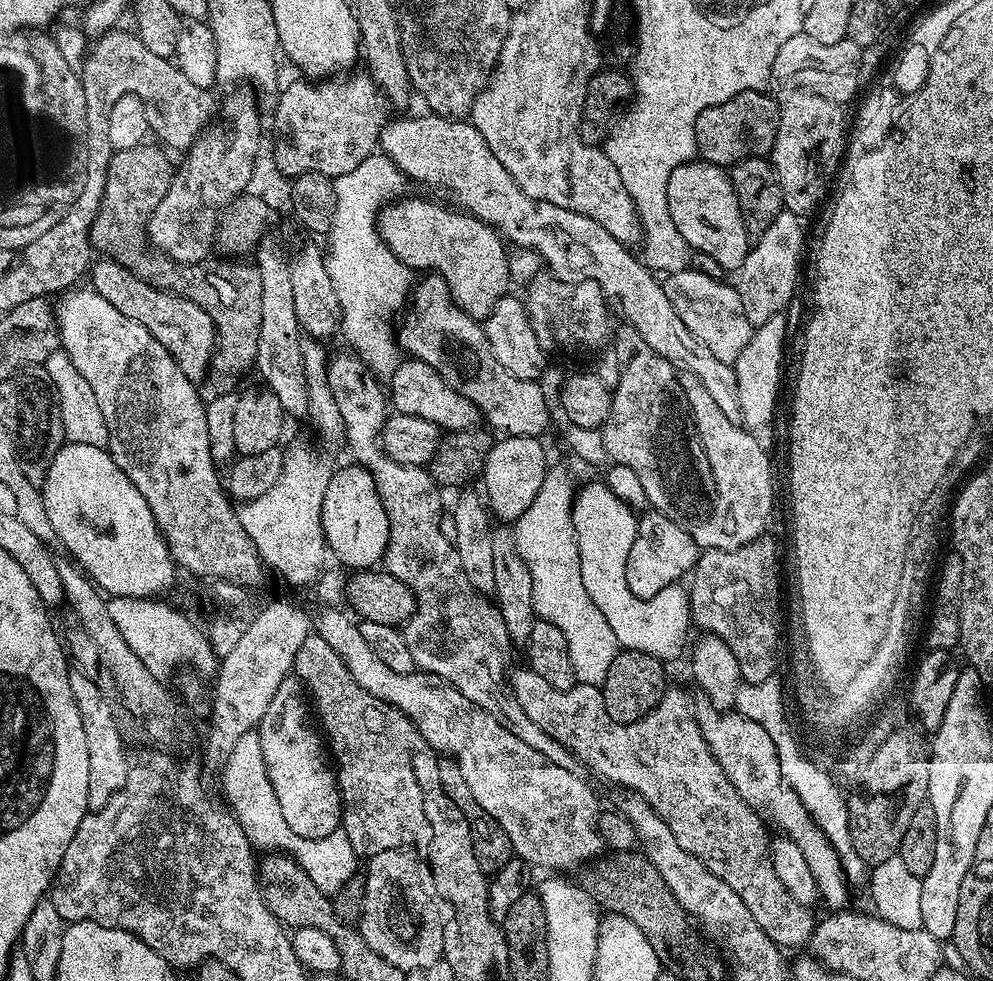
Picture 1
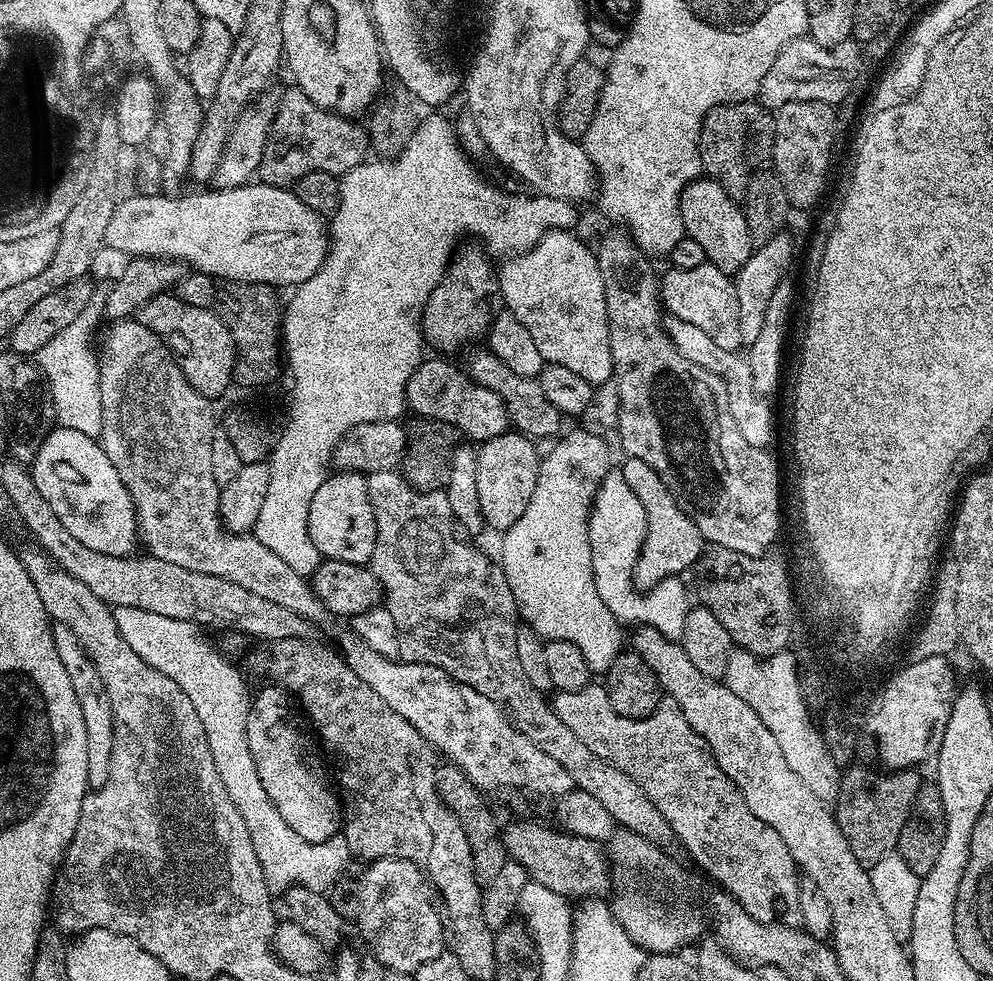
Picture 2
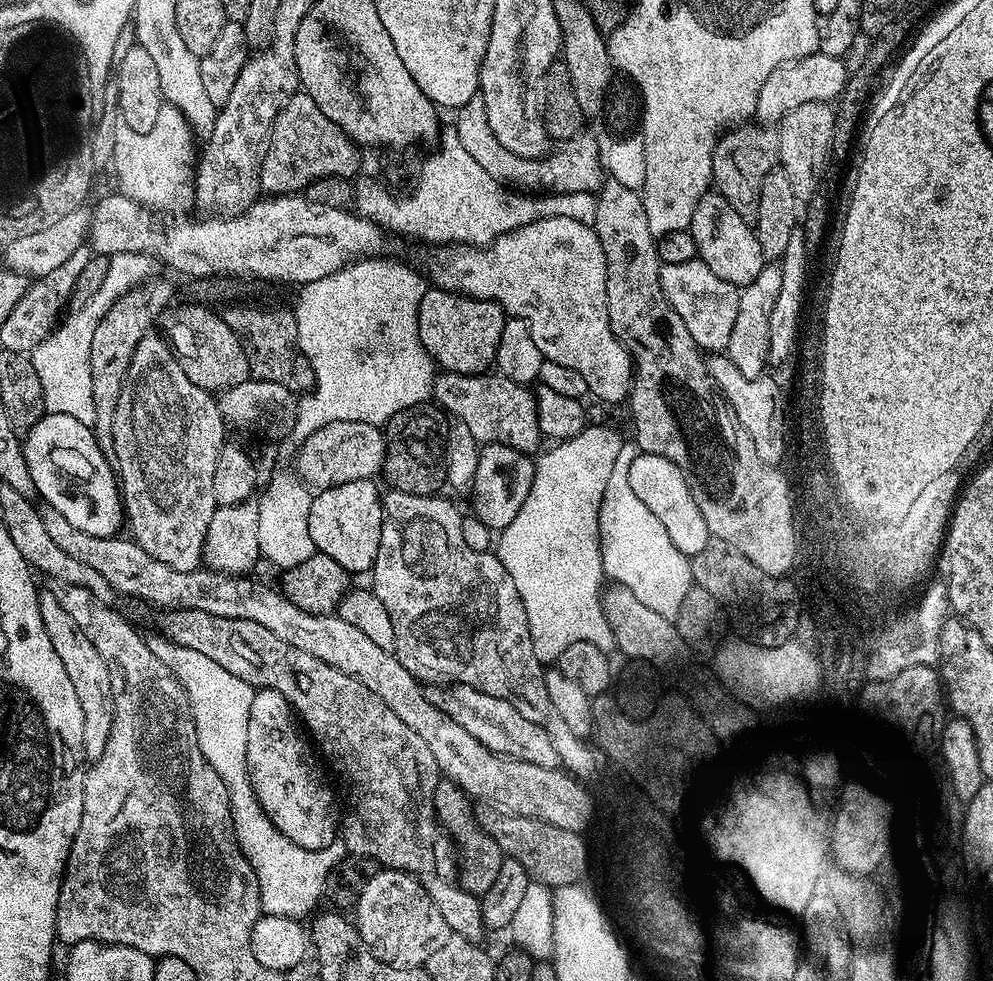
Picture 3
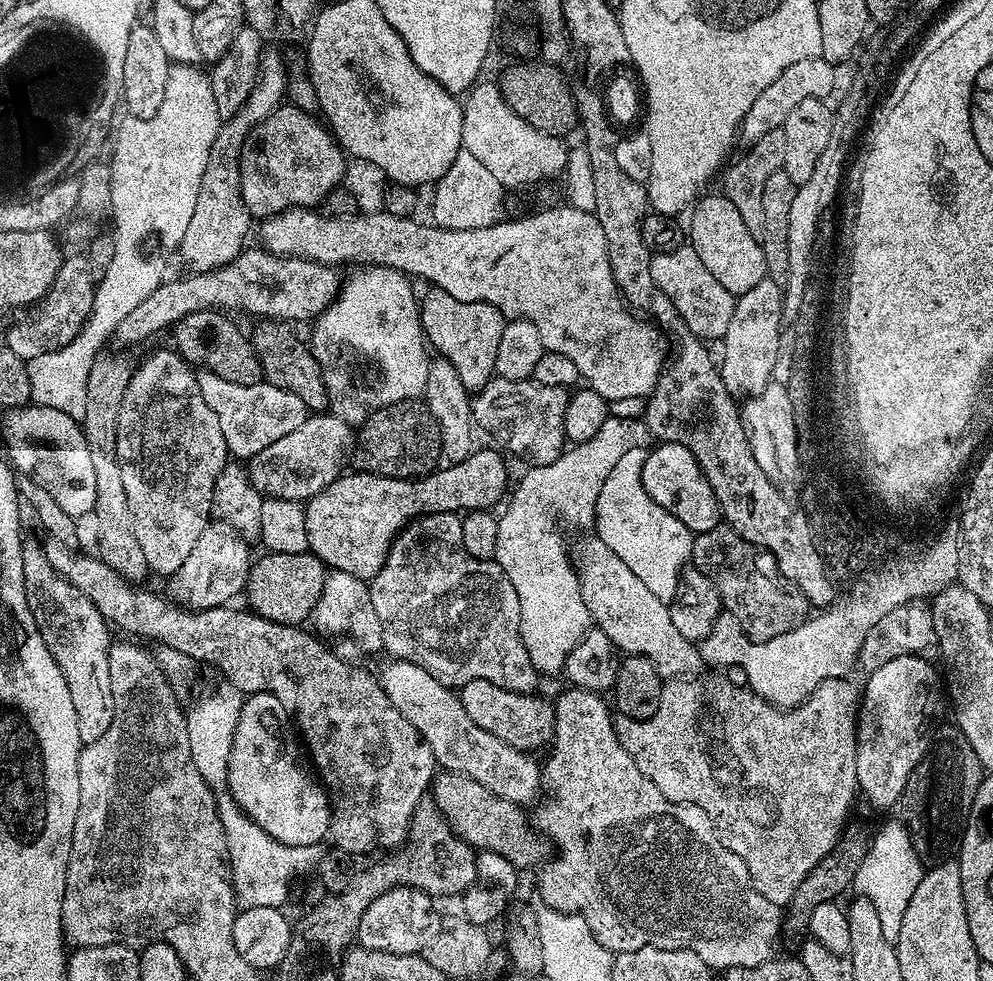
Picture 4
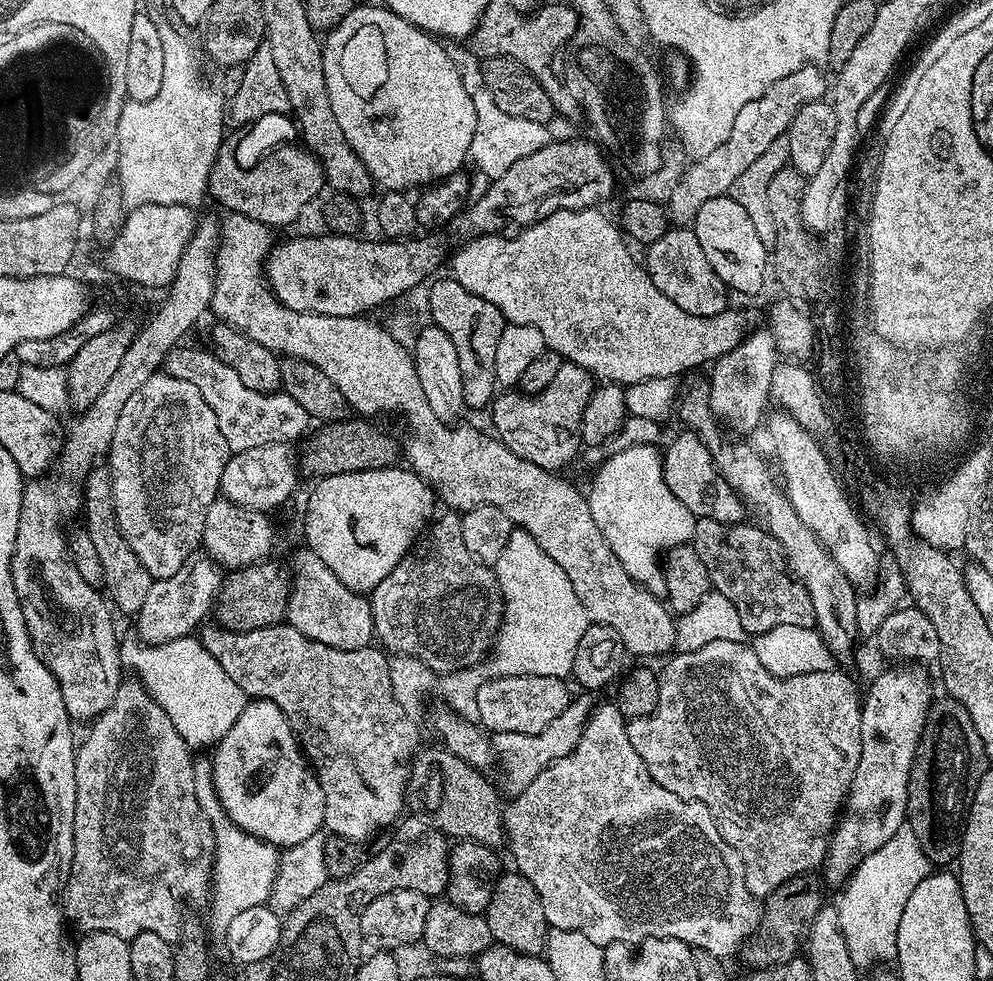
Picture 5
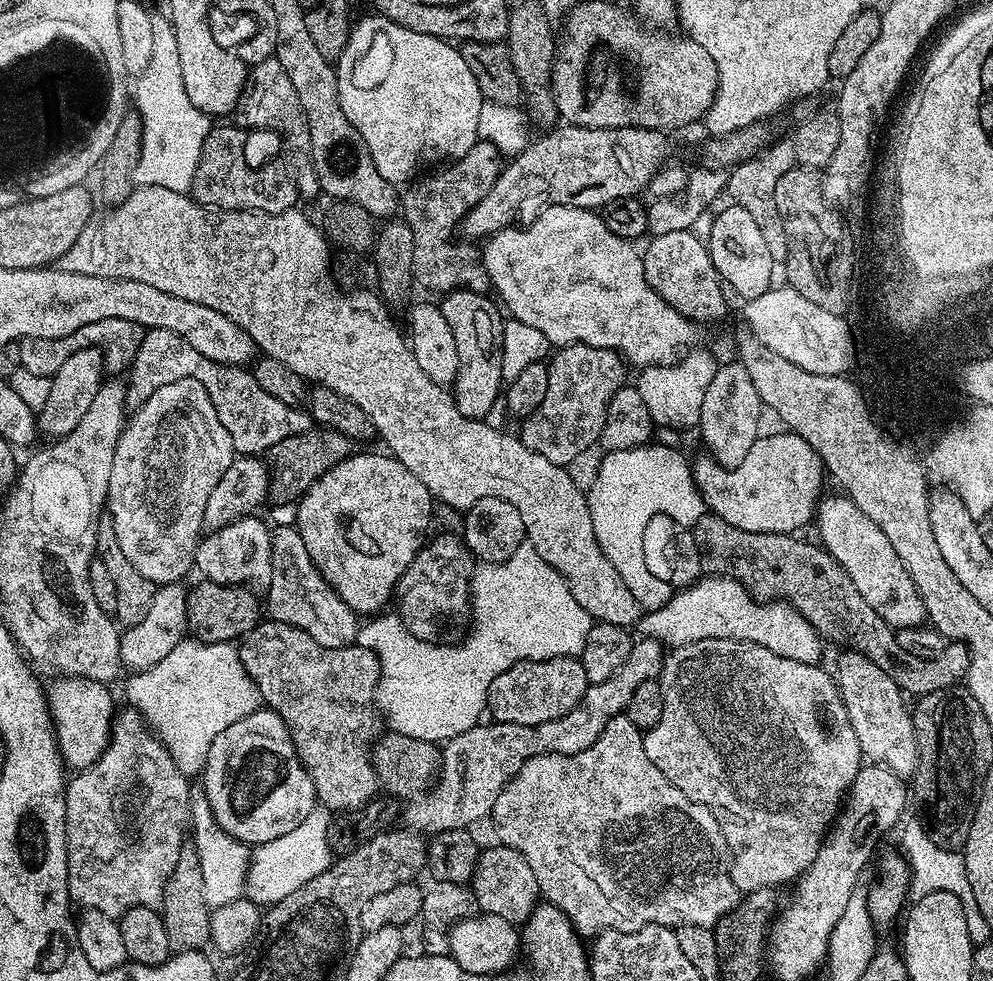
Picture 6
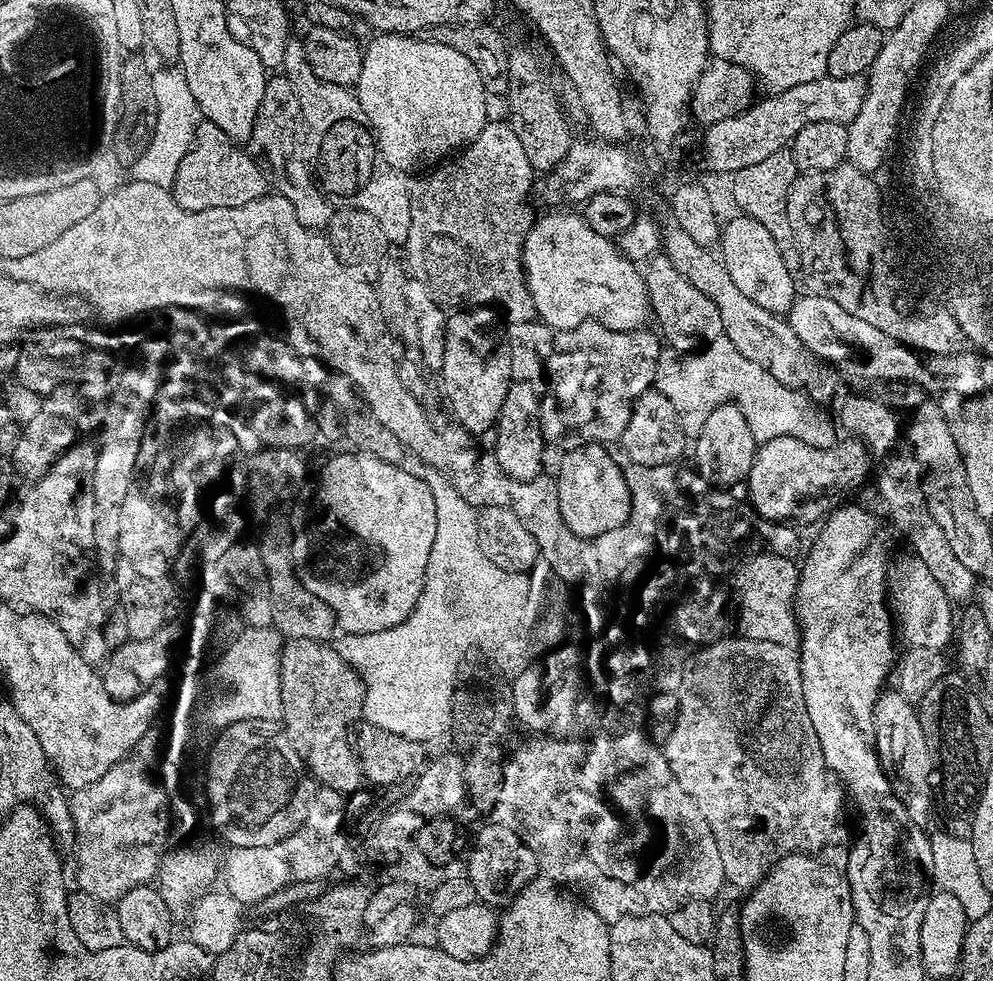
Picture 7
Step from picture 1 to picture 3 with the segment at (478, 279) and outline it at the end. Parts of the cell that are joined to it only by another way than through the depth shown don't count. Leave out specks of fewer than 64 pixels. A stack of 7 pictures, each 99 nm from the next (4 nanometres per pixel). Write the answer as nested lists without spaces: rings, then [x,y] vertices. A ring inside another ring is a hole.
[[[432,286],[425,291],[416,313],[422,346],[426,346],[433,361],[443,371],[474,376],[487,373],[495,365],[498,338],[502,338],[502,326],[506,319],[501,304]]]

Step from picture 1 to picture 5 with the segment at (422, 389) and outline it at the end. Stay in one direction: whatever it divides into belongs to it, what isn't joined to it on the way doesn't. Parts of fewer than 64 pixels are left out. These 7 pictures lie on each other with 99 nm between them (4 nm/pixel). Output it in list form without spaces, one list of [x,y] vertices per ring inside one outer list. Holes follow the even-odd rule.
[[[565,363],[562,370],[541,392],[531,394],[523,390],[504,390],[490,405],[497,439],[514,454],[548,471],[561,471],[582,448],[582,414],[594,391],[594,377],[577,364]]]

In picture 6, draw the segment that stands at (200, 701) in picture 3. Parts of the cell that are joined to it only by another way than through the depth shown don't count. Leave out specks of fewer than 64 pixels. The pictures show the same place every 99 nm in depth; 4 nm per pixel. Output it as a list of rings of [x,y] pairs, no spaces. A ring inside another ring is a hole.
[[[196,782],[188,790],[188,818],[190,821],[190,838],[196,842],[194,850],[202,866],[202,886],[206,889],[206,902],[209,909],[219,910],[230,902],[245,895],[248,879],[249,845],[238,838],[226,834],[210,810],[210,802],[204,793],[203,783]]]

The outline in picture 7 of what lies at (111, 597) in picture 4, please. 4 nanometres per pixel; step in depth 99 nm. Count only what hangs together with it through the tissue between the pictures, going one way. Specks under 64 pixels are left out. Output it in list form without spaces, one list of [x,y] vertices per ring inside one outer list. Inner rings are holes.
[[[288,640],[280,652],[280,693],[280,720],[284,733],[290,746],[294,746],[294,754],[298,754],[298,758],[304,763],[309,777],[317,785],[345,794],[360,789],[362,773],[356,752],[352,749],[350,735],[364,711],[364,683],[358,673],[337,654],[331,643],[319,640]]]

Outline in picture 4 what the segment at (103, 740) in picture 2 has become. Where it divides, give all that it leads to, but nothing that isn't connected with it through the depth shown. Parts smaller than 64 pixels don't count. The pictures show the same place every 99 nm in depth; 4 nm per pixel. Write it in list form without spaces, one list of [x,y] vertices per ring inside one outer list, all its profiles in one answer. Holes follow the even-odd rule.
[[[25,547],[22,558],[22,578],[26,582],[26,602],[30,602],[30,614],[34,614],[34,622],[42,634],[42,642],[46,642],[46,650],[54,654],[54,662],[62,670],[62,678],[66,678],[66,686],[70,686],[70,699],[74,702],[74,715],[78,717],[78,738],[81,745],[90,742],[98,742],[106,730],[110,730],[110,722],[114,722],[114,710],[112,709],[112,691],[110,690],[110,662],[108,661],[108,649],[112,647],[113,637],[108,637],[110,625],[108,621],[98,614],[98,606],[82,594],[66,578],[62,578],[50,566],[43,547]]]

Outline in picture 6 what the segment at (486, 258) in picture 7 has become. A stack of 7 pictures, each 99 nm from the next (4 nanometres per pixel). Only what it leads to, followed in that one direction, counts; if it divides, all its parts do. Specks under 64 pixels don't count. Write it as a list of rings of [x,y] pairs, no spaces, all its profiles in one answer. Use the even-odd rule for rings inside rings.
[[[477,142],[460,160],[451,161],[447,166],[436,170],[441,172],[421,175],[403,189],[402,219],[413,231],[412,274],[417,285],[421,284],[432,292],[440,292],[439,294],[455,292],[458,288],[469,288],[471,292],[489,291],[488,275],[481,253],[477,249],[475,252],[471,243],[455,244],[452,241],[452,231],[455,233],[459,229],[460,221],[469,208],[486,198],[490,186],[494,186],[500,176],[501,167],[500,153],[487,142]]]

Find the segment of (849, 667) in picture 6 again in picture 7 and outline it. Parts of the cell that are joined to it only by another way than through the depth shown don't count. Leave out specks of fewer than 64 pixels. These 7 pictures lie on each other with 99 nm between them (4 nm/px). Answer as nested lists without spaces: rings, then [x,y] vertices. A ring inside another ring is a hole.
[[[897,690],[881,691],[876,700],[876,705],[872,711],[872,726],[874,729],[874,747],[876,757],[880,760],[880,767],[883,768],[889,784],[892,786],[892,792],[906,806],[910,814],[913,825],[920,826],[928,820],[928,779],[934,776],[934,761],[930,750],[926,746],[926,734],[922,734],[920,717],[913,703],[908,702]]]

